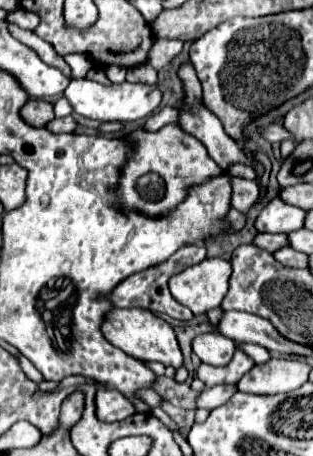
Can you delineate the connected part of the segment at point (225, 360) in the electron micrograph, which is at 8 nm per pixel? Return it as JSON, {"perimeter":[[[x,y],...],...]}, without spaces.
{"perimeter":[[[219,332],[201,334],[193,340],[193,352],[201,358],[203,364],[225,366],[231,362],[235,352],[235,342],[221,336]]]}

